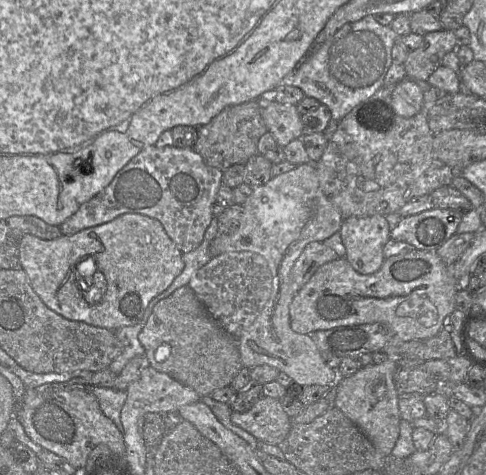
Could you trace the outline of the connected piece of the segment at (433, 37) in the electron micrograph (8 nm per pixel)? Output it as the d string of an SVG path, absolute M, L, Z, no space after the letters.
M441 29L424 35L422 45L408 53L404 67L406 77L428 81L432 73L442 66L443 57L450 51L456 50L454 31Z

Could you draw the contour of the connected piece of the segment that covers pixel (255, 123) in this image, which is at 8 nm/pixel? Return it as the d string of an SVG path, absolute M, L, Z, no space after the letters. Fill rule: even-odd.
M253 100L223 109L209 123L198 128L198 137L193 149L199 153L207 166L221 171L234 164L245 164L258 153L257 143L267 132L262 118L262 100Z

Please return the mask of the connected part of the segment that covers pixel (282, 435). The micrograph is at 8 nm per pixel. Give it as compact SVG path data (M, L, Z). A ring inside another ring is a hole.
M262 396L246 412L233 411L231 421L258 441L280 445L288 436L292 420L284 412L279 399Z

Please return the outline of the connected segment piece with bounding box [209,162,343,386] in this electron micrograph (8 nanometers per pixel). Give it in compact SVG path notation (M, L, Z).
M311 162L297 165L294 169L272 177L267 183L254 187L243 203L243 213L237 230L232 234L218 234L209 247L210 257L226 252L250 251L263 256L272 274L272 291L268 301L252 325L238 338L238 350L243 367L270 365L287 374L293 382L301 386L335 385L338 382L338 369L330 368L323 360L314 340L308 334L294 332L290 326L290 304L298 292L292 278L294 263L311 242L323 242L342 226L343 216L339 209L321 190L315 165Z

